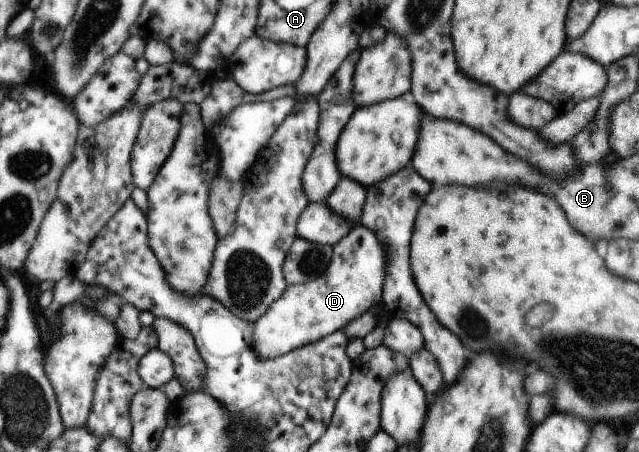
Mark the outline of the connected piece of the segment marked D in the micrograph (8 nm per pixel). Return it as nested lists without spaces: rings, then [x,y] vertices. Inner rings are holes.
[[[357,226],[345,238],[341,238],[332,250],[333,260],[323,278],[307,284],[287,286],[281,297],[267,308],[263,317],[253,323],[253,346],[259,358],[277,358],[318,342],[381,300],[385,252],[377,236],[371,236],[369,228]]]

